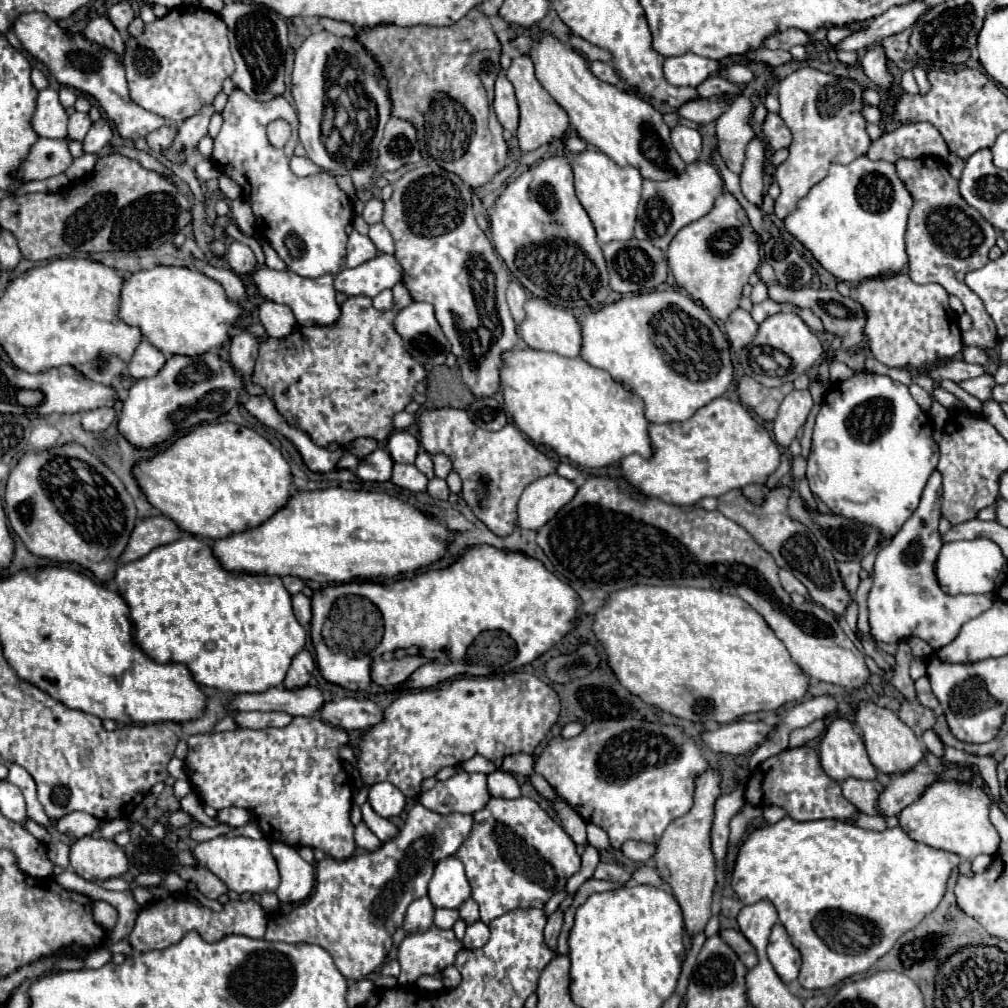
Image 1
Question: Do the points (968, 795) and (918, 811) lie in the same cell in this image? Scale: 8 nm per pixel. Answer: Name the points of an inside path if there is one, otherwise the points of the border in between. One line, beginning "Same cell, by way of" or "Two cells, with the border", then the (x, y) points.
Same cell, by way of (928, 813)

